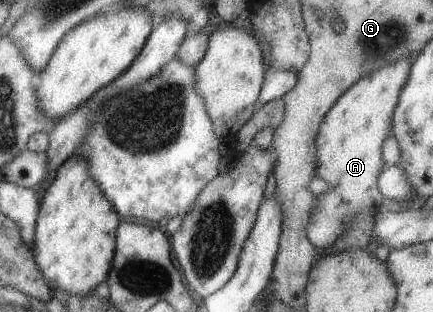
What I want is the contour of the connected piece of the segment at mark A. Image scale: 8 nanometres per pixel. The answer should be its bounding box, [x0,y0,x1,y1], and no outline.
[307,58,412,248]

